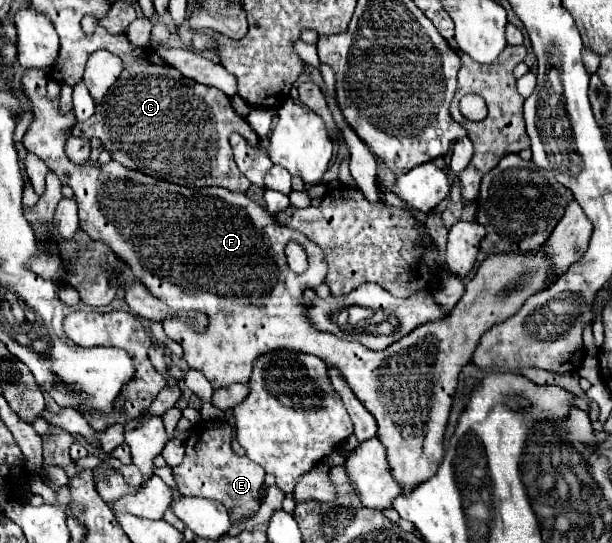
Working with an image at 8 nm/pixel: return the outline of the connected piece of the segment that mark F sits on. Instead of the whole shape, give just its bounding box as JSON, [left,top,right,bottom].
[22,70,548,494]

